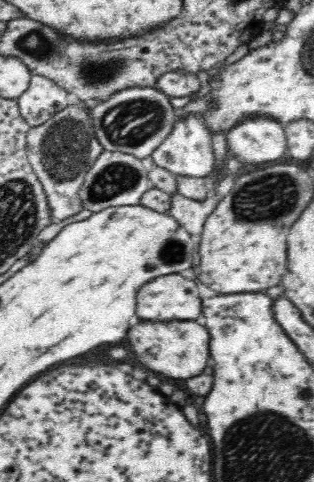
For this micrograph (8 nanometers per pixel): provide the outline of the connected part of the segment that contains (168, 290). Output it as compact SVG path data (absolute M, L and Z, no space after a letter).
M179 273L157 276L137 291L137 316L143 320L195 320L199 314L197 284Z

